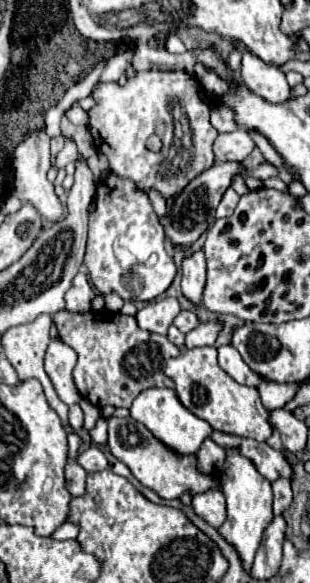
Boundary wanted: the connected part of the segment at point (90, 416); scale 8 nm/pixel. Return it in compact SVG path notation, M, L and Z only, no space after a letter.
M81 399L81 401L79 401L79 405L81 405L83 415L85 415L85 429L91 429L91 427L95 425L95 421L101 417L101 411L99 411L99 407L97 407L97 405L89 403L87 399Z

